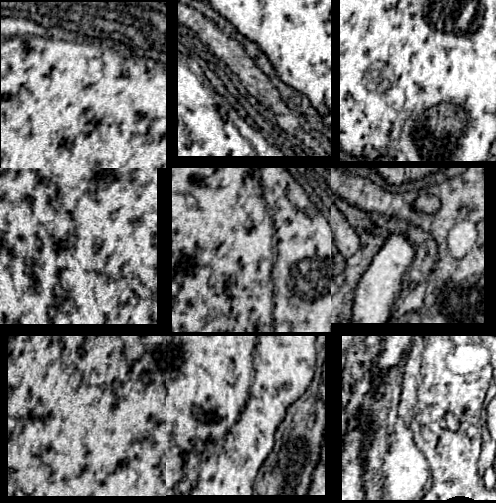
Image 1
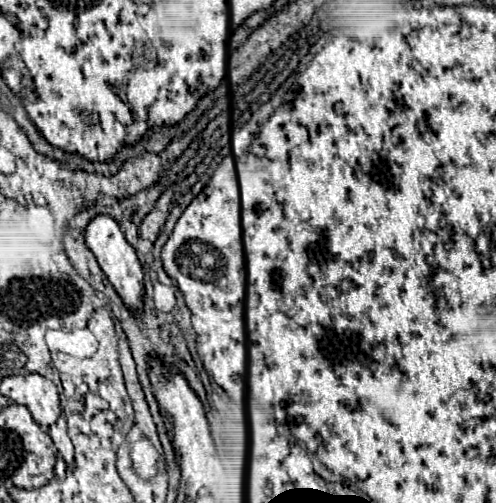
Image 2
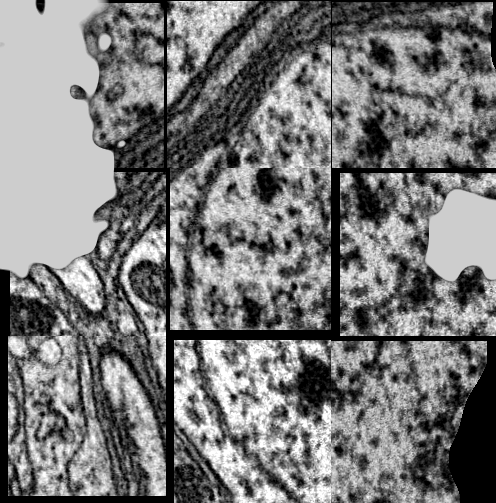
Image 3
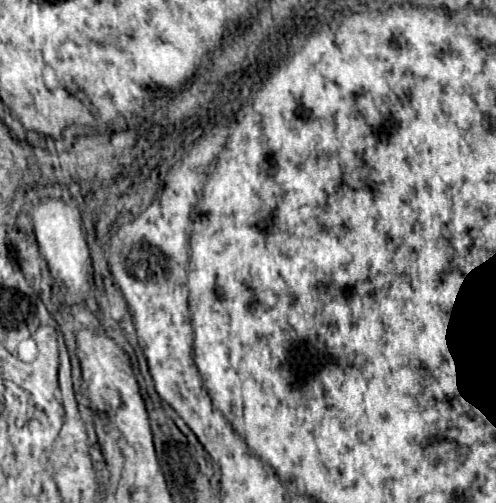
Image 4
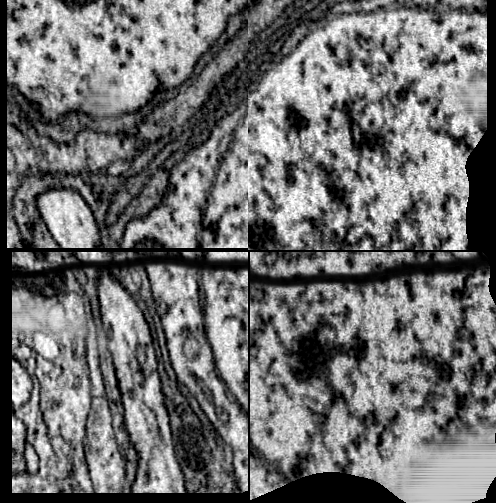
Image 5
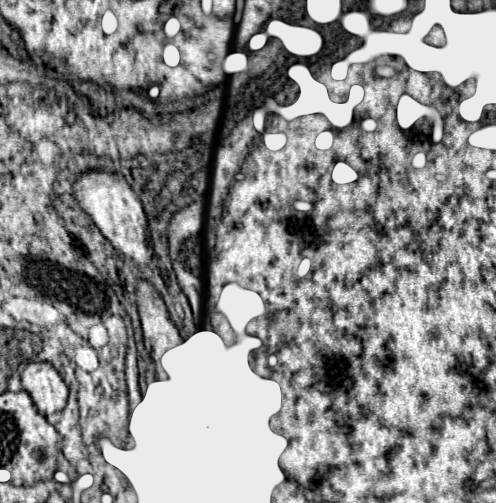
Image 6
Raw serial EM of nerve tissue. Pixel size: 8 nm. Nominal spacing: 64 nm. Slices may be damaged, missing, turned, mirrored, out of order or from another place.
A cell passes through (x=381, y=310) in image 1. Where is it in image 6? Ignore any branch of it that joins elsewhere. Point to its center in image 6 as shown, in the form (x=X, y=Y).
(x=105, y=198)

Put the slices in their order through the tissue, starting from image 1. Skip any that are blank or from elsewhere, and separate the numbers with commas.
1, 2, 3, 4, 5, 6

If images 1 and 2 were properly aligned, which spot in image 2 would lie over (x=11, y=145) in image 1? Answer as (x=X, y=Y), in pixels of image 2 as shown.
(x=475, y=122)

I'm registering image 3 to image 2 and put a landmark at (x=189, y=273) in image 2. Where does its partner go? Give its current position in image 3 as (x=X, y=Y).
(x=150, y=300)

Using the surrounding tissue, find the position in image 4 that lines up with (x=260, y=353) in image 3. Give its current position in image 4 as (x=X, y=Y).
(x=253, y=329)

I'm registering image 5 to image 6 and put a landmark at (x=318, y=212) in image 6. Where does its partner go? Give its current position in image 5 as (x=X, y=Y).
(x=277, y=220)

